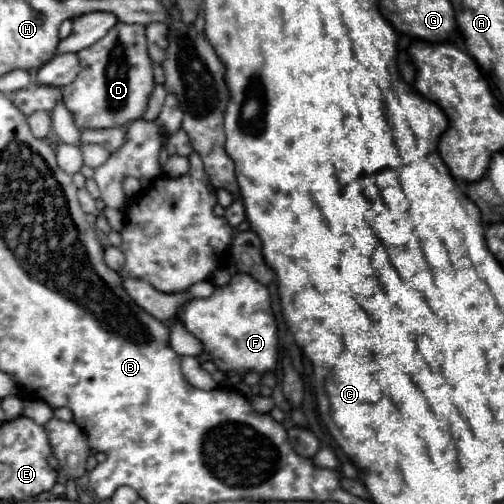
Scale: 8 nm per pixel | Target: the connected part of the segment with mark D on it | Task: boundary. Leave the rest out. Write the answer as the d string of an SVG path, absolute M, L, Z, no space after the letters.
M118 22L116 26L112 26L108 30L108 34L102 40L98 40L96 44L80 50L78 56L80 56L82 72L78 74L78 78L70 86L62 88L64 104L66 104L66 98L68 98L66 106L74 114L74 120L76 120L78 128L114 128L114 126L122 126L122 124L132 122L132 120L142 116L142 112L146 110L148 96L154 88L154 74L152 74L150 56L148 56L148 50L146 50L144 26Z

